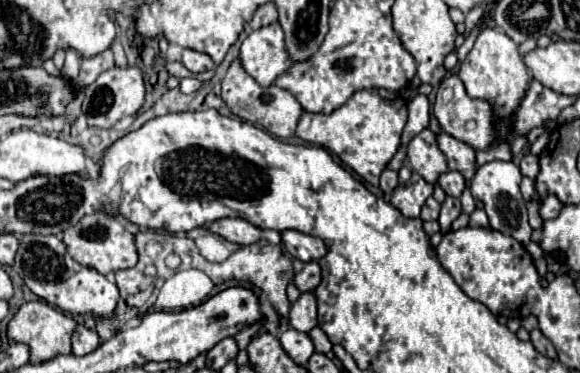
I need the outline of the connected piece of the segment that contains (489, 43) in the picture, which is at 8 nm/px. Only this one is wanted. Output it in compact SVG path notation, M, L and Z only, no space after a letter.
M484 28L476 38L474 48L468 52L466 60L460 64L458 76L464 82L466 92L468 92L470 98L488 100L494 106L496 132L498 132L498 138L502 138L490 150L478 150L476 152L476 164L482 166L490 160L512 160L512 154L510 154L510 142L512 142L510 116L518 108L522 96L526 94L528 82L532 78L526 70L526 64L518 56L518 46L504 32L498 32L494 28Z

